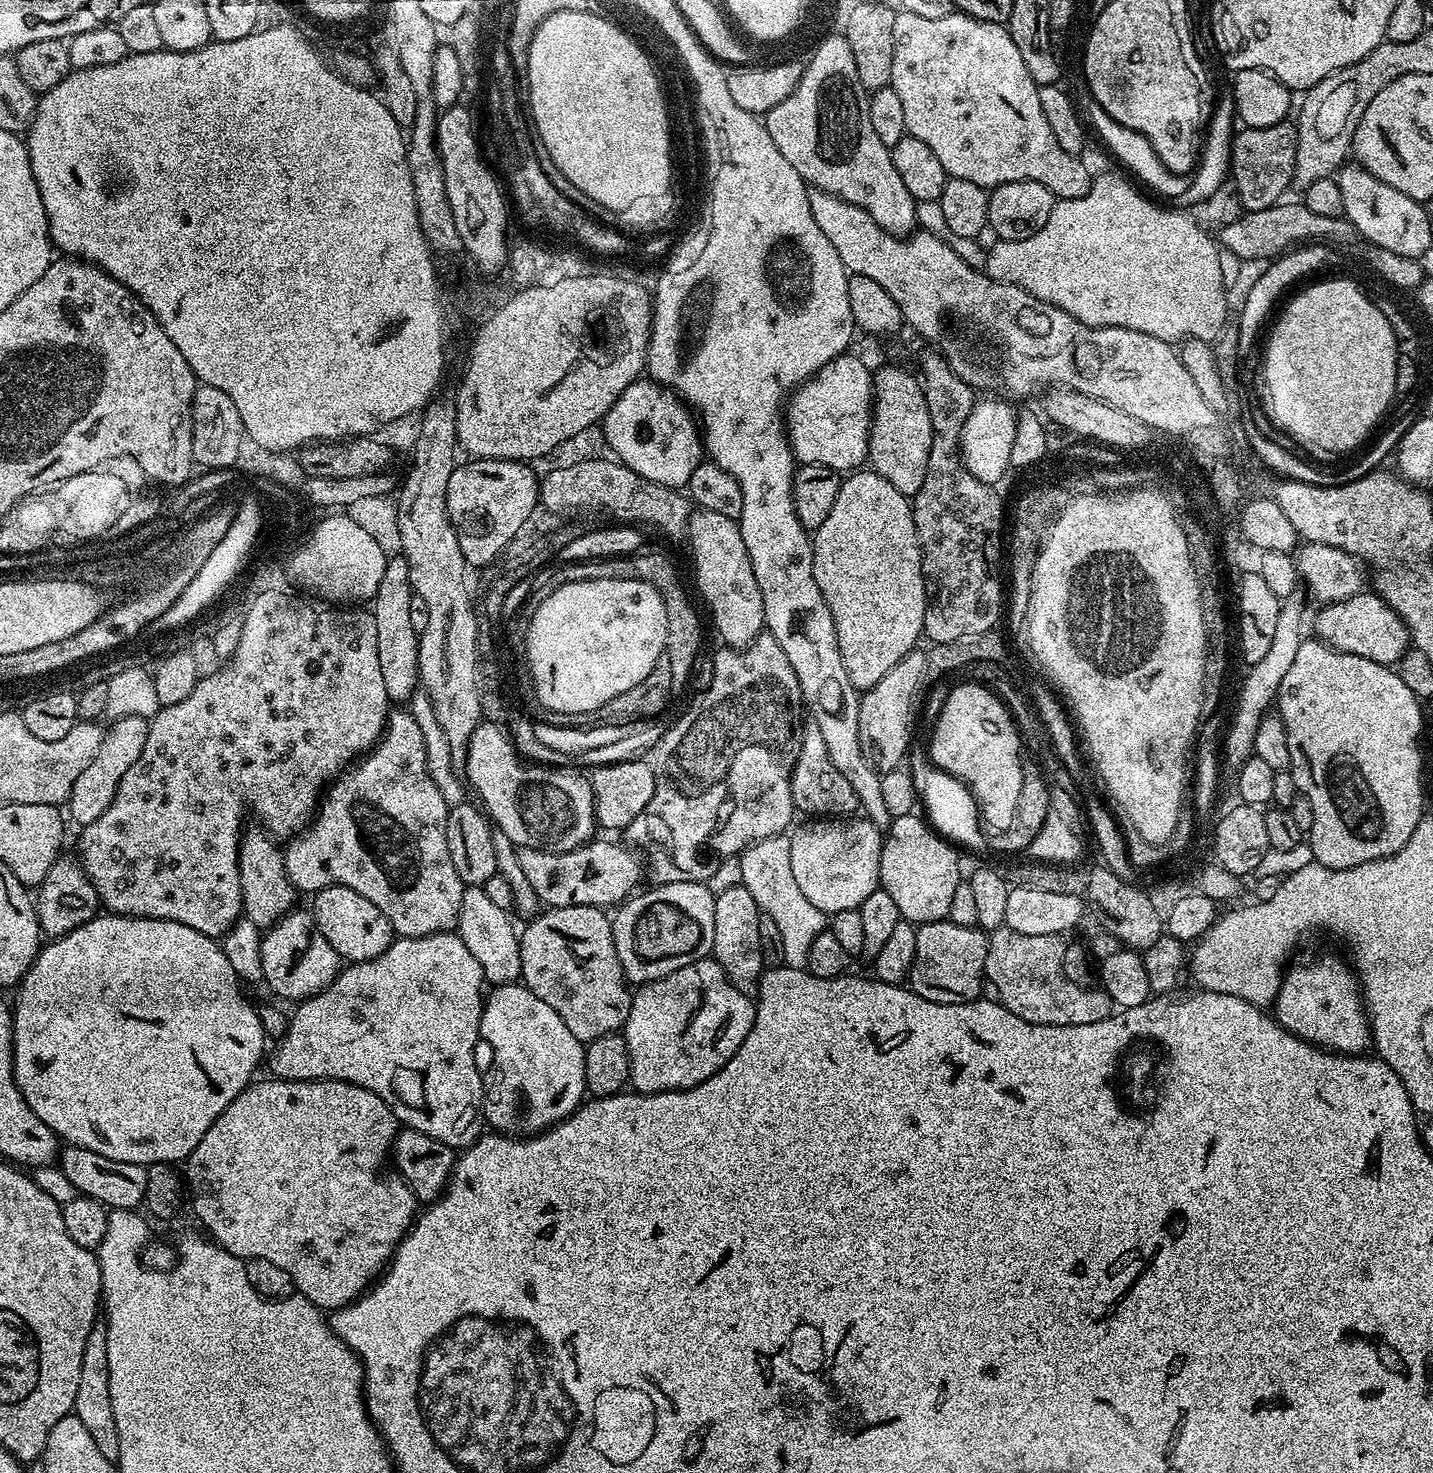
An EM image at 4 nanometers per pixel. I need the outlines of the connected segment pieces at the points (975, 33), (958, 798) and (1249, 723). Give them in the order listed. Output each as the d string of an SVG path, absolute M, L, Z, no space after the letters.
M900 10L896 12L894 18L894 54L893 54L893 74L890 86L898 90L898 99L902 102L903 110L906 114L906 126L908 135L926 142L930 150L942 162L942 166L951 178L962 178L966 182L974 182L974 186L991 190L1002 186L1006 182L1042 182L1046 190L1050 190L1057 200L1066 198L1082 198L1090 190L1094 176L1088 173L1088 168L1083 164L1080 156L1071 156L1058 146L1058 138L1054 138L1054 133L1050 131L1050 126L1046 122L1046 114L1042 114L1042 102L1038 102L1040 89L1030 78L1030 70L1026 70L1026 62L1022 62L1022 53L1018 46L1014 46L1014 38L1010 38L1007 27L1004 24L991 24L985 20L979 20L973 16L968 16L962 11L954 10L946 18L922 18L919 14L910 14Z
M919 744L913 745L909 749L908 768L915 778L921 803L923 807L924 804L926 806L927 819L935 831L946 840L957 845L980 848L986 844L986 836L984 840L982 834L984 828L980 821L979 805L967 785L932 764L927 749L925 747L923 749Z
M1303 591L1300 592L1292 592L1288 597L1286 595L1283 597L1269 651L1261 661L1247 667L1246 671L1248 672L1242 680L1236 710L1234 716L1231 715L1222 746L1222 754L1227 767L1228 765L1230 768L1240 767L1254 754L1253 744L1258 726L1261 725L1262 718L1267 715L1275 701L1282 677L1289 672L1290 666L1294 662L1294 653L1298 651L1298 646L1306 638L1306 632L1304 632L1304 600L1306 601L1306 596Z

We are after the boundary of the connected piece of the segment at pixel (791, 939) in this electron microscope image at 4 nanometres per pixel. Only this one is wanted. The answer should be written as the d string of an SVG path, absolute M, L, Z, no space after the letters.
M786 834L771 836L749 845L740 854L742 864L742 885L758 903L761 913L772 917L781 931L783 963L792 969L805 969L809 952L818 934L825 931L828 924L827 915L818 910L806 894L798 887L791 869L790 840Z

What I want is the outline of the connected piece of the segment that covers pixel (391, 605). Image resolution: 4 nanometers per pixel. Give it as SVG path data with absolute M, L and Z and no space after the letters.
M403 554L389 555L370 611L374 618L374 626L378 626L378 663L382 666L382 682L386 686L388 699L392 702L411 701L412 693L417 691L420 684L420 638L414 630L414 625L410 623L410 598L413 594L410 566L406 558Z

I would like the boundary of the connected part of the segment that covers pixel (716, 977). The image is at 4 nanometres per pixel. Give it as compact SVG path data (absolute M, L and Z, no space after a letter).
M715 958L695 960L690 966L682 966L682 970L674 970L674 974L666 974L661 980L652 980L648 984L639 985L639 987L632 992L630 1014L626 1018L622 1029L622 1035L628 1047L628 1057L630 1058L628 1078L631 1087L637 1092L654 1094L655 1092L677 1092L678 1090L686 1090L687 1088L693 1088L702 1082L706 1082L706 1078L718 1074L718 1070L722 1070L722 1066L726 1066L726 1062L730 1062L730 1058L734 1058L738 1046L742 1046L742 1042L746 1042L746 1034L750 1034L750 1030L754 1026L755 1017L756 1005L753 997L742 994L734 987L730 982L730 978L722 970L722 966Z

